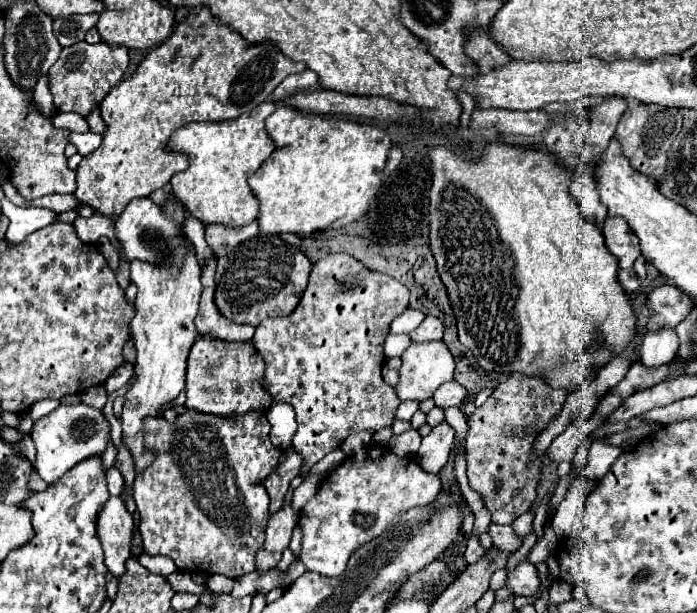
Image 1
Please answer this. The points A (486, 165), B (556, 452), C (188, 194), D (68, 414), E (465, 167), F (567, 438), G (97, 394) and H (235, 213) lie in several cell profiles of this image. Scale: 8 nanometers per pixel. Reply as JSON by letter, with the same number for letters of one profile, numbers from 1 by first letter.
{"A":1,"B":2,"C":3,"D":4,"E":1,"F":2,"G":5,"H":3}

